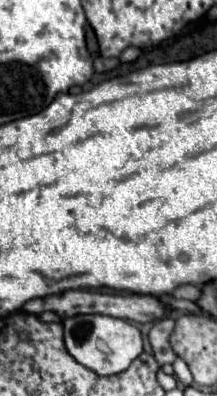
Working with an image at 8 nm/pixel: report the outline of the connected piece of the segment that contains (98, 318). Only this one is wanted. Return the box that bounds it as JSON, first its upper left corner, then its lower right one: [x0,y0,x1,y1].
[63,315,143,375]

